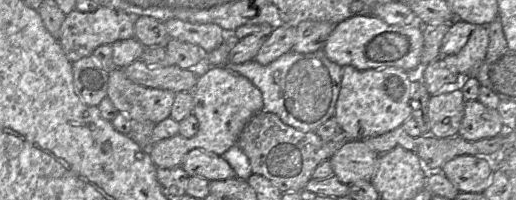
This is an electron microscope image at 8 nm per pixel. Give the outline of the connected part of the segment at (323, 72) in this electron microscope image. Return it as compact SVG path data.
M225 33L225 39L222 44L205 54L203 66L222 66L249 79L262 93L263 107L261 111L277 115L284 124L299 131L315 132L320 125L333 117L341 88L342 67L330 61L323 50L312 53L289 51L267 65L261 65L254 59L243 64L231 64L228 62L228 55L237 43L238 40L234 33Z

